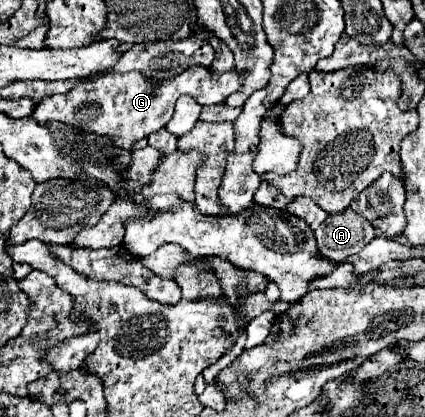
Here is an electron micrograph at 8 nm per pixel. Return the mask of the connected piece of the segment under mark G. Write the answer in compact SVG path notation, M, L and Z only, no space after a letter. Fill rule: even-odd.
M199 64L189 66L181 74L167 80L153 80L135 70L125 74L105 72L101 76L77 82L77 86L67 94L53 94L47 100L41 100L33 110L33 118L41 126L47 126L51 122L63 122L67 126L77 128L79 132L109 136L115 142L115 146L129 150L139 138L145 138L151 132L161 130L171 120L173 108L179 96L189 94L201 106L223 104L227 96L241 90L245 76L247 76L247 70L213 72L211 68L199 66Z

